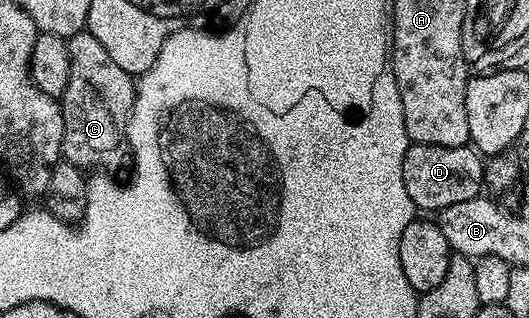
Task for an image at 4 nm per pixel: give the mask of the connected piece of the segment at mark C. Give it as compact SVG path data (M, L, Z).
M89 31L78 32L66 37L67 49L71 65L69 66L69 82L65 86L61 97L61 107L63 110L63 155L62 159L68 160L71 164L76 164L78 168L90 170L94 164L103 164L110 158L111 152L121 148L121 141L125 136L125 128L131 111L135 105L135 85L132 73L121 70L113 58L109 58L109 50L93 38Z

